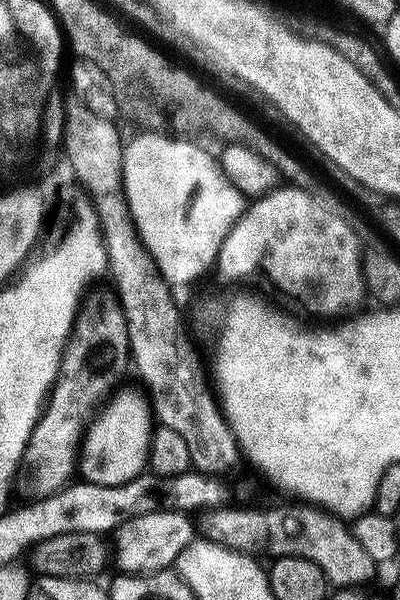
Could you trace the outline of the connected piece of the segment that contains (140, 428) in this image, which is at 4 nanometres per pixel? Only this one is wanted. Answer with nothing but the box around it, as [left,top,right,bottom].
[78,395,154,487]

